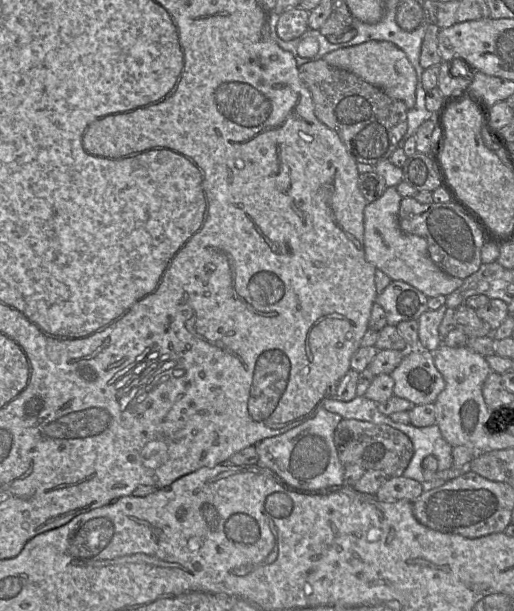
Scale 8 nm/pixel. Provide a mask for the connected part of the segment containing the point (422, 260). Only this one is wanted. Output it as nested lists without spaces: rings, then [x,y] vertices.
[[[388,187],[376,201],[364,209],[364,251],[366,259],[392,280],[408,283],[428,298],[447,296],[459,288],[463,280],[446,274],[430,258],[428,243],[423,237],[403,232],[399,225],[399,209],[403,197],[395,187]]]

